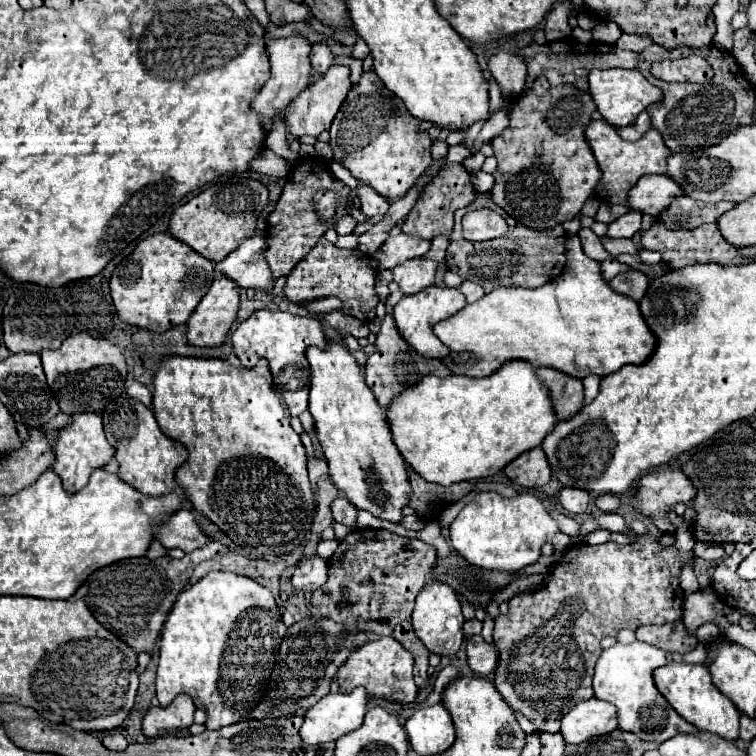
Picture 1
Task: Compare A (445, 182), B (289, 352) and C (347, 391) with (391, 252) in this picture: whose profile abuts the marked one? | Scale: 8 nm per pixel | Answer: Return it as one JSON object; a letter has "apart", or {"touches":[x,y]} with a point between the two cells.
{"A":{"touches":[416,235]},"B":"apart","C":"apart"}

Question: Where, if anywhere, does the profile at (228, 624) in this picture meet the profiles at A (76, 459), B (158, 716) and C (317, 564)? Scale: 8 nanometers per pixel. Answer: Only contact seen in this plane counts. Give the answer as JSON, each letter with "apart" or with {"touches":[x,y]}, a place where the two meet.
{"A":"apart","B":{"touches":[178,695]},"C":"apart"}

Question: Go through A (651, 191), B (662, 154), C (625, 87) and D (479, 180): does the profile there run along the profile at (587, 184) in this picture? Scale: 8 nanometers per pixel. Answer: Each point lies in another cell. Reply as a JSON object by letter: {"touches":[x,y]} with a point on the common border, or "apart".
{"A":"apart","B":{"touches":[594,156]},"C":{"touches":[593,99]},"D":{"touches":[494,183]}}

